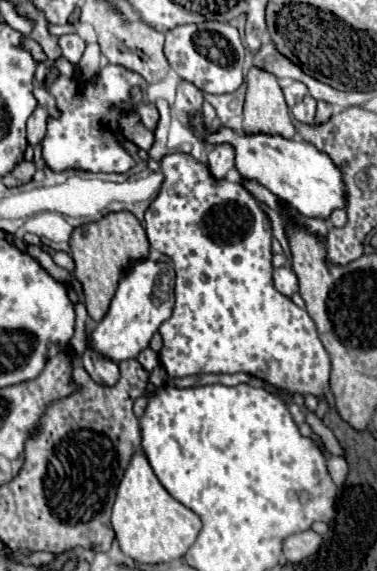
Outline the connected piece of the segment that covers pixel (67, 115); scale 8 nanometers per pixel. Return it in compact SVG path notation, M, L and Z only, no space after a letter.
M59 59L55 63L59 71L59 79L51 85L51 95L57 101L61 111L59 119L51 119L47 125L47 135L43 139L43 157L53 171L63 169L83 169L83 171L117 171L125 173L135 161L121 147L119 137L119 111L129 105L129 89L145 87L145 81L125 67L105 65L93 81L83 81L75 73L75 65L67 59Z

